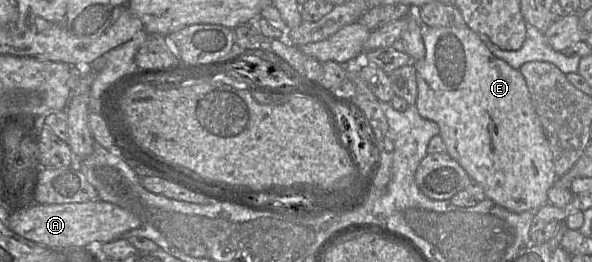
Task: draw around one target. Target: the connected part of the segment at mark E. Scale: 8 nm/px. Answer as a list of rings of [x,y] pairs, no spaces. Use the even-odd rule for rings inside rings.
[[[466,24],[453,27],[424,27],[425,56],[412,61],[416,69],[416,108],[421,117],[434,121],[446,145],[446,152],[484,189],[486,198],[501,207],[520,213],[538,210],[548,203],[548,190],[558,179],[550,144],[535,112],[528,87],[520,70],[497,58],[479,34]]]

